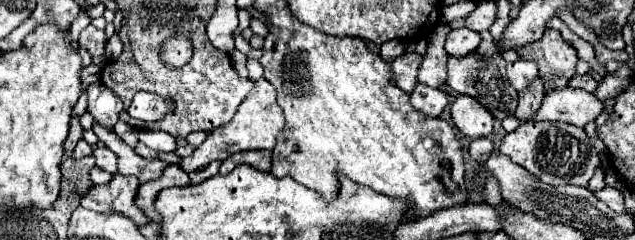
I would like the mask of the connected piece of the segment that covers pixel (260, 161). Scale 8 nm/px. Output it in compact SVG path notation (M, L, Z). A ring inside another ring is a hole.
M250 150L250 152L238 152L232 154L230 158L226 158L220 166L220 174L228 174L232 172L238 164L248 164L260 172L268 172L270 170L270 160L272 160L272 152L270 150Z

